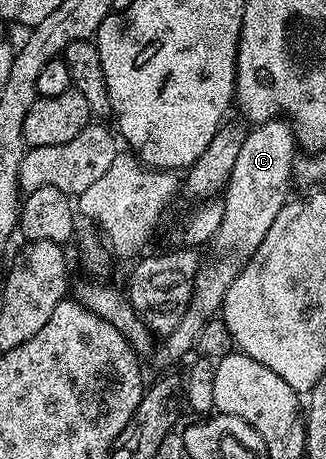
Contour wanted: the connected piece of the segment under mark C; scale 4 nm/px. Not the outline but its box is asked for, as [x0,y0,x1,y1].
[153,120,297,372]

